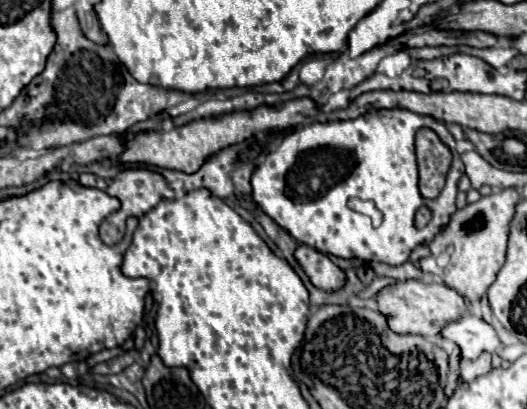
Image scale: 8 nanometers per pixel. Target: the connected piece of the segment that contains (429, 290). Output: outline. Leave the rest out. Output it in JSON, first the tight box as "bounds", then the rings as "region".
{"bounds":[374,279,466,337],"region":[[[408,279],[388,285],[374,295],[374,301],[378,303],[378,311],[388,319],[388,327],[398,335],[436,337],[440,327],[444,327],[444,323],[450,323],[452,319],[460,319],[460,315],[466,313],[466,301],[462,295],[458,295],[444,283],[440,285],[422,283],[420,279]]]}

